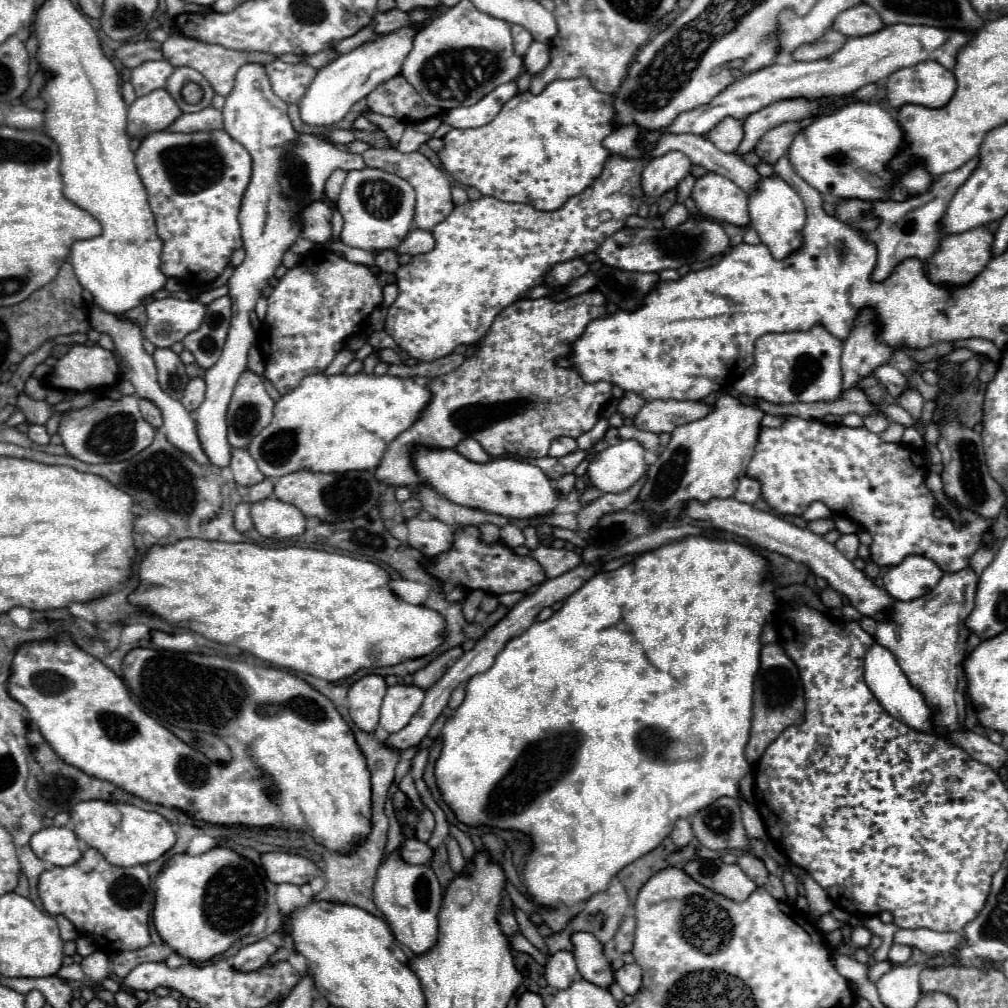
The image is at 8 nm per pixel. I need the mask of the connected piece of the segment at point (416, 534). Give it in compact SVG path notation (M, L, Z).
M413 517L407 521L407 529L407 543L417 551L427 551L425 557L435 557L453 545L453 527L443 521Z

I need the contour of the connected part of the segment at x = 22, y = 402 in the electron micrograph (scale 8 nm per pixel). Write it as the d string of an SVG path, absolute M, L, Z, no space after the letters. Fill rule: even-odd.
M19 395L15 407L25 413L25 417L27 417L29 423L45 425L47 419L51 417L51 405L47 405L45 401L33 401L27 395Z

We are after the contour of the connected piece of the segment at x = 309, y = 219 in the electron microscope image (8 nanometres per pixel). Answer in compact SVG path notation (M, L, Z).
M315 201L301 211L301 237L313 243L325 243L331 239L331 209L325 201Z

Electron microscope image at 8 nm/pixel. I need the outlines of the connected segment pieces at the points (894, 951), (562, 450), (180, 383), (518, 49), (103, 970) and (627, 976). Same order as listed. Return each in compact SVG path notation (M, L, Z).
M893 945L891 951L889 951L889 961L895 963L895 965L901 965L901 963L907 963L911 959L911 947L909 945Z
M559 437L551 443L549 455L551 457L563 457L563 455L569 455L573 451L577 451L577 441L571 439L571 437Z
M157 349L153 353L155 365L157 365L157 379L161 389L173 397L173 399L181 399L183 397L183 389L189 381L187 373L185 373L185 365L181 363L179 355L173 353L171 349Z
M513 25L511 31L513 31L515 53L517 53L517 55L523 55L523 53L529 49L529 45L533 43L533 37L531 37L531 33L529 33L525 27L521 27L521 25Z
M95 951L87 957L83 957L81 961L81 969L87 975L89 981L93 983L101 983L105 977L109 977L109 959L105 953Z
M637 963L623 965L615 971L615 981L627 995L635 995L641 987L641 967Z

